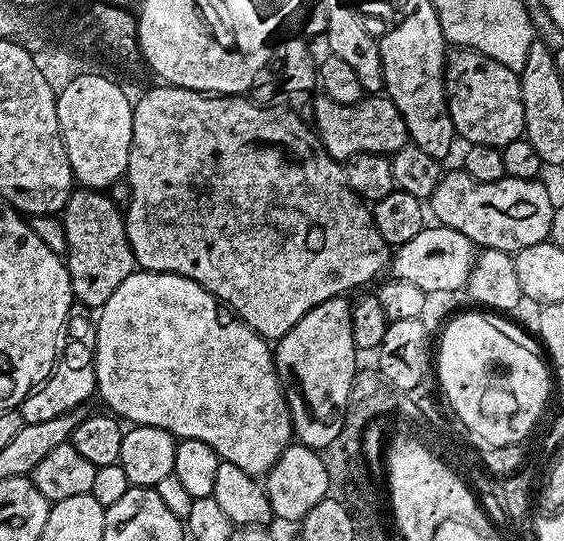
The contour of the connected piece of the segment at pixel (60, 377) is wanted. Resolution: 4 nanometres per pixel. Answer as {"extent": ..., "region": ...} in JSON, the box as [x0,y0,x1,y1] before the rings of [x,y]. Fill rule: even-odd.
{"extent":[20,304,98,423],"region":[[[71,304],[70,316],[64,326],[64,340],[60,345],[58,360],[50,378],[43,381],[33,393],[23,399],[20,406],[23,422],[45,423],[48,419],[56,419],[56,415],[64,415],[73,409],[81,409],[86,400],[95,396],[98,388],[96,379],[96,335],[98,326],[92,311],[86,305]]]}

